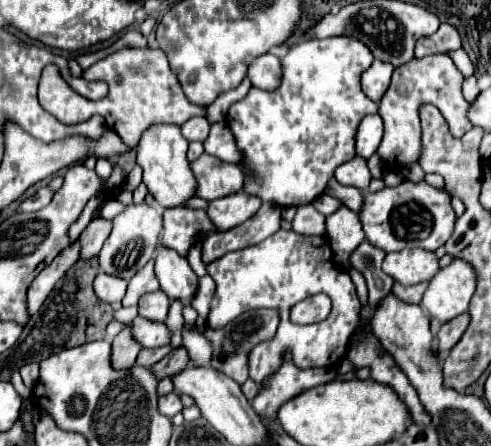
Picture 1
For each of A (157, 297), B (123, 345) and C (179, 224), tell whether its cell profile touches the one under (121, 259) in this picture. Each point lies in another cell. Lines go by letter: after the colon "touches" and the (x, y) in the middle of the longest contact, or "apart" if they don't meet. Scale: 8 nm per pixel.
A: apart
B: apart
C: touches (162, 224)

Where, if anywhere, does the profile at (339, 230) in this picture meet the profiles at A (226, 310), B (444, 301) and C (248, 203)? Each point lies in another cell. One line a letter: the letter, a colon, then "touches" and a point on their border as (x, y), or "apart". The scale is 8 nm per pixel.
A: touches (332, 255)
B: apart
C: apart

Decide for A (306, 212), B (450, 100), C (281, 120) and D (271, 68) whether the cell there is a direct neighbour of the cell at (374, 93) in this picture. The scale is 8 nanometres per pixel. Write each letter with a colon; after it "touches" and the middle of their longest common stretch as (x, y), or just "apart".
A: apart
B: touches (388, 86)
C: touches (362, 89)
D: apart

